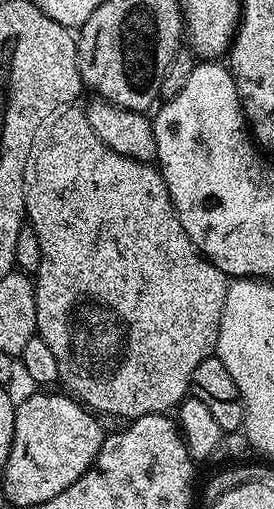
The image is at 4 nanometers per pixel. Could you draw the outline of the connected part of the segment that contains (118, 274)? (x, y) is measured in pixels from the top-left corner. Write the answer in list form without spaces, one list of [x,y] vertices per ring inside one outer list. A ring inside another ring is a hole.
[[[72,104],[49,112],[41,128],[37,128],[37,136],[31,146],[31,157],[27,164],[25,185],[27,188],[25,218],[35,227],[37,240],[41,244],[41,268],[33,276],[37,304],[35,328],[38,337],[43,338],[45,344],[49,344],[57,360],[59,382],[67,385],[66,389],[80,403],[86,404],[92,411],[98,413],[113,412],[117,416],[134,420],[146,414],[174,411],[179,403],[188,397],[191,377],[193,371],[197,369],[197,364],[215,354],[229,279],[208,258],[200,254],[193,240],[189,240],[189,232],[185,232],[175,206],[171,203],[171,194],[167,190],[163,175],[150,162],[138,162],[129,156],[113,152],[113,148],[106,146],[101,136],[97,136],[97,132],[89,128],[86,113],[78,105]]]

